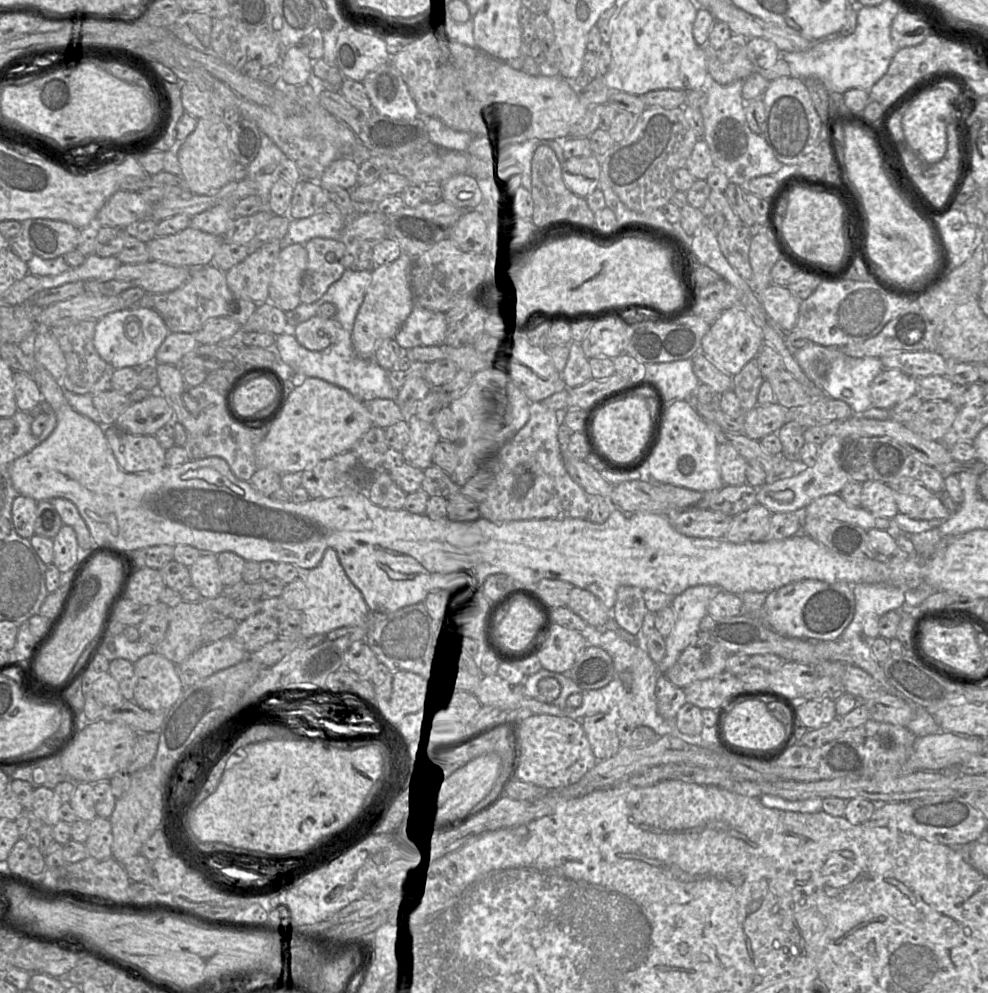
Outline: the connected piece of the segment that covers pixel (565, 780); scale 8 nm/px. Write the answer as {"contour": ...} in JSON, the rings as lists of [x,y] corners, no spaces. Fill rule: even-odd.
{"contour":[[[532,714],[521,720],[517,728],[517,779],[556,790],[577,783],[598,761],[579,720],[567,716]]]}

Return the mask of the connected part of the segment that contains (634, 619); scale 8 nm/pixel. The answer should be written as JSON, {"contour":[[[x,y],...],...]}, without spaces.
{"contour":[[[621,586],[611,617],[613,622],[627,633],[637,635],[649,612],[643,598],[644,590],[634,586]]]}

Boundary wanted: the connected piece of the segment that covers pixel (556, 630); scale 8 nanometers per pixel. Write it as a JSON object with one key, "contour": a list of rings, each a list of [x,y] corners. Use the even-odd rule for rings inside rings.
{"contour":[[[553,624],[537,657],[543,669],[566,673],[579,652],[588,645],[580,632]]]}

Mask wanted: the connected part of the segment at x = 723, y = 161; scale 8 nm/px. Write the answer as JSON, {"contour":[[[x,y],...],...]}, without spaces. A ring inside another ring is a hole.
{"contour":[[[744,80],[727,85],[710,81],[705,87],[707,102],[700,108],[704,131],[701,139],[707,144],[715,167],[721,170],[731,183],[742,185],[745,182],[780,171],[782,165],[761,135],[748,126],[742,97]]]}

